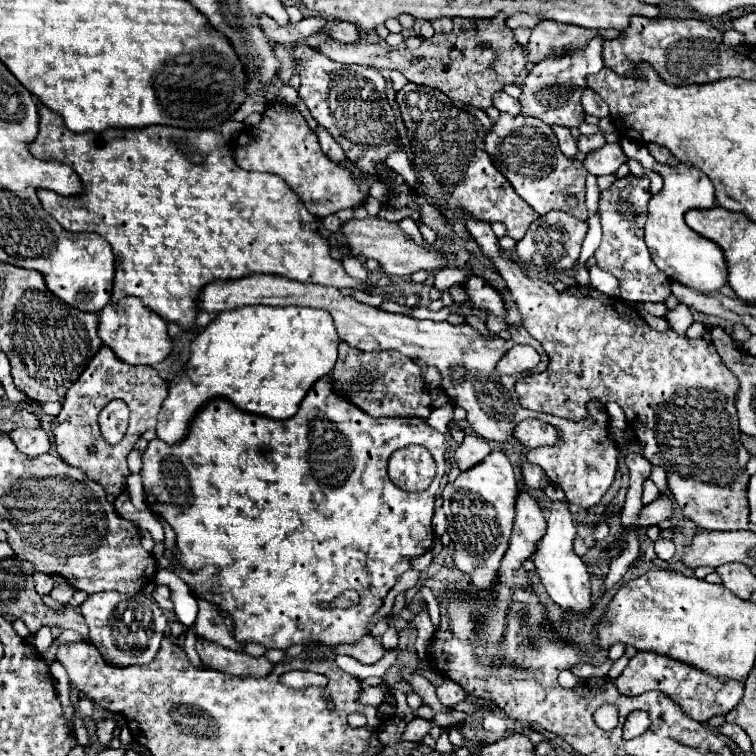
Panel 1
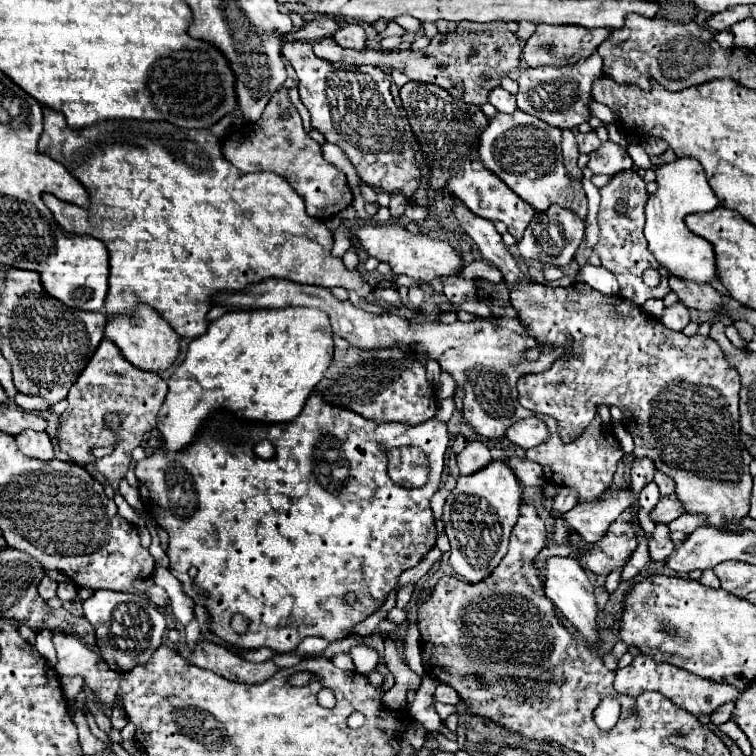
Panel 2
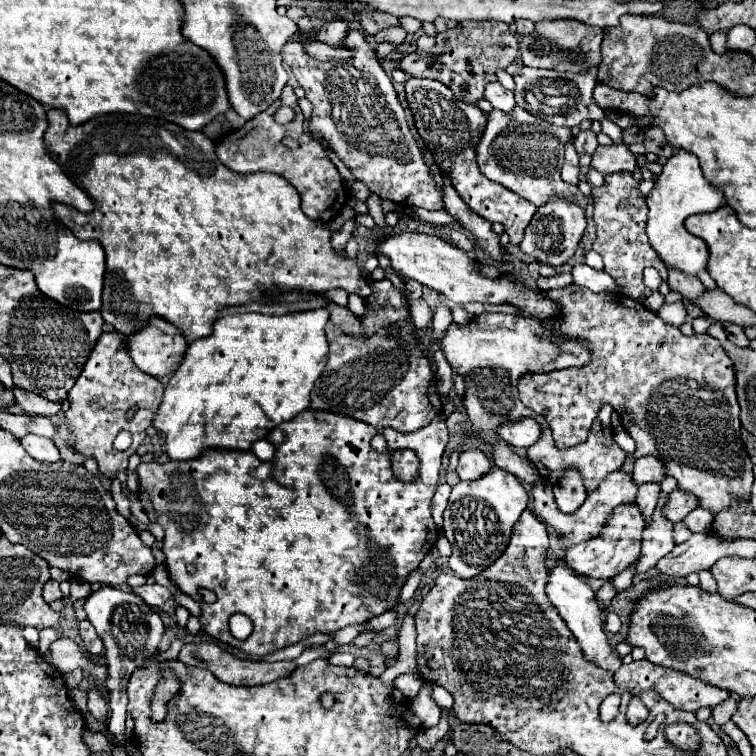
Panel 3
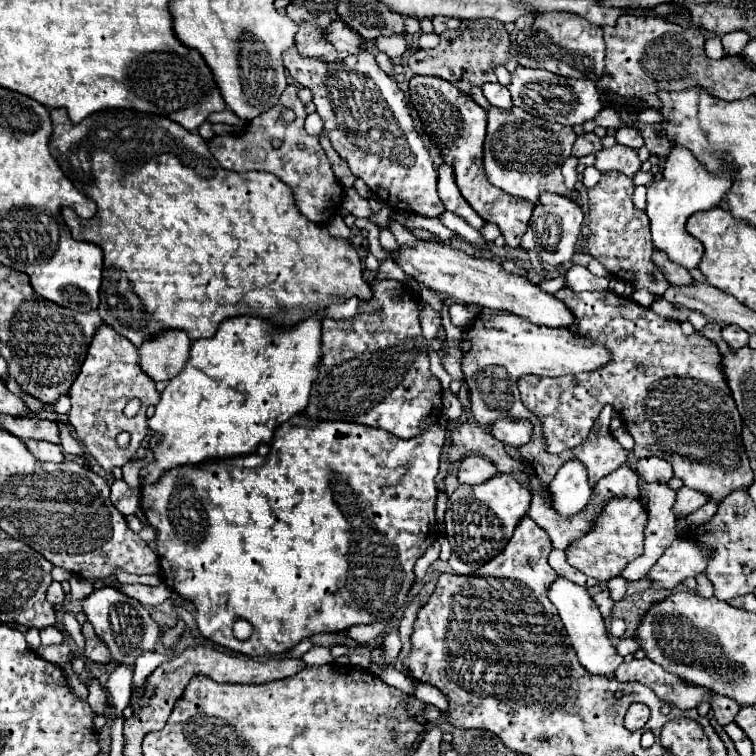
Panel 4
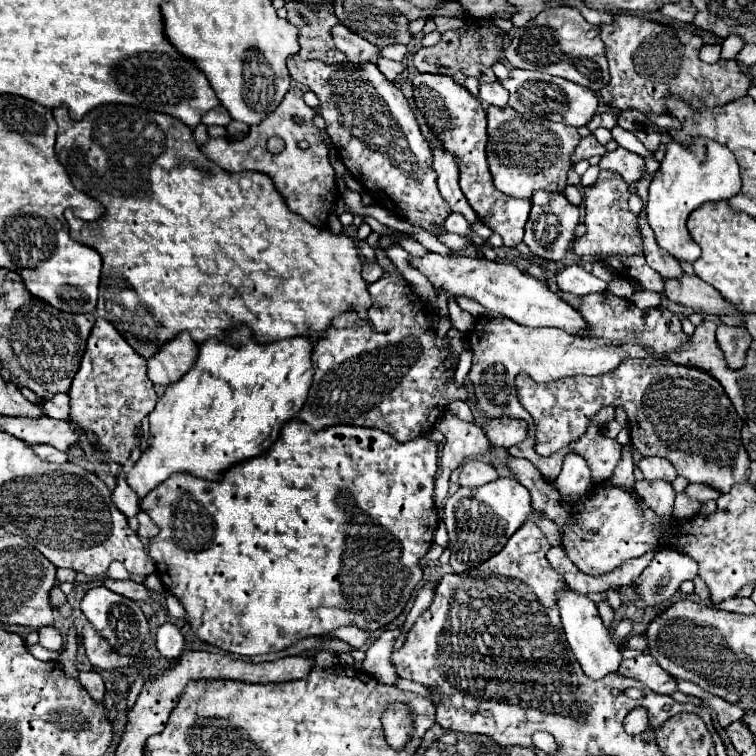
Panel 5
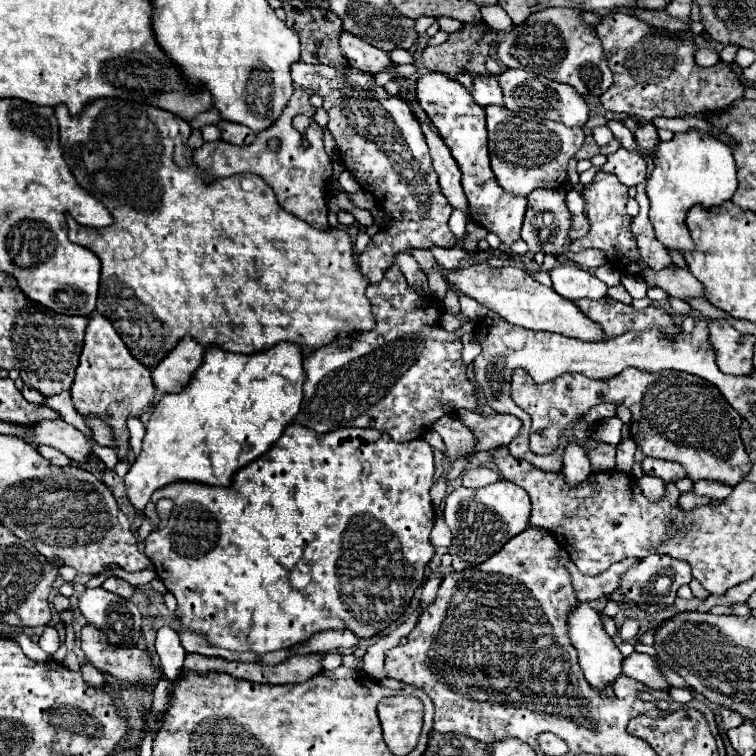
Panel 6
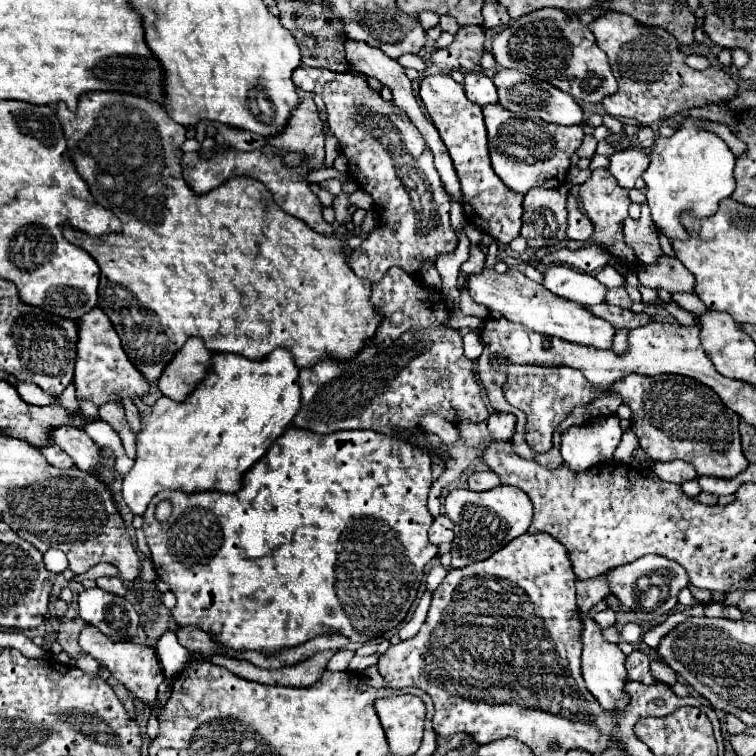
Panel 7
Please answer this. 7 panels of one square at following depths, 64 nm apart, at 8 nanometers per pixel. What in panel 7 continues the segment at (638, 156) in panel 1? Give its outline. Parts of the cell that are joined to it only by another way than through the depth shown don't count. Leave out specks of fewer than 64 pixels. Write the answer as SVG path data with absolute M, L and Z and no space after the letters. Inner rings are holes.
M684 124L680 130L674 132L674 136L670 138L658 138L652 146L650 152L650 166L644 172L644 182L646 182L646 200L648 206L652 210L652 220L656 224L656 228L670 240L686 240L688 232L682 228L680 224L680 214L690 210L694 216L698 218L706 218L710 214L714 214L718 210L720 200L728 198L734 188L736 188L736 180L734 180L734 154L730 152L728 144L714 136L712 132L700 130L694 124Z

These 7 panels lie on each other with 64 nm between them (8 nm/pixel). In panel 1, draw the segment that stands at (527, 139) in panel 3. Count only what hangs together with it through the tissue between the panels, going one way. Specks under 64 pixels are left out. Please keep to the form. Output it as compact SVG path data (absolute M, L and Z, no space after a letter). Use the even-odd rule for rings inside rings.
M500 114L500 118L494 122L492 130L486 136L486 150L494 158L496 168L510 180L514 190L522 200L526 200L540 216L548 214L550 210L562 210L570 216L576 216L580 220L588 218L588 208L584 202L586 194L586 168L582 168L582 162L576 158L566 158L562 150L558 148L558 140L552 134L550 126L544 124L538 118L530 116L510 116ZM566 194L576 194L578 206L568 208L564 202Z

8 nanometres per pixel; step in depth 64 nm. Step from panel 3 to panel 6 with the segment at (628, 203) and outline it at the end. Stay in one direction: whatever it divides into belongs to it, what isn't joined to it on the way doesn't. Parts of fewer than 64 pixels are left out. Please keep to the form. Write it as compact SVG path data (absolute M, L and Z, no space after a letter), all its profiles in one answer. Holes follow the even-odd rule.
M598 172L596 178L584 186L582 196L586 200L586 216L590 222L590 232L580 238L570 242L568 250L572 252L584 252L584 250L600 250L604 252L604 256L608 258L608 262L618 268L622 274L630 274L630 276L642 276L644 270L648 270L648 266L640 260L640 252L636 246L636 238L630 230L632 224L632 216L626 214L626 200L628 200L628 188L624 184L620 184L620 180L614 174L608 172Z

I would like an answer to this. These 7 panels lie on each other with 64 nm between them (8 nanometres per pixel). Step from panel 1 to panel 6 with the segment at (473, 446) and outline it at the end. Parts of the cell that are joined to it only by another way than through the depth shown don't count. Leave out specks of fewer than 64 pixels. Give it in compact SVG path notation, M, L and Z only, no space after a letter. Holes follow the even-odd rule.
M476 466L476 468L470 468L466 470L466 474L462 476L462 484L466 488L482 488L486 484L492 484L496 482L500 476L496 470L490 470L490 468L484 468L484 466Z

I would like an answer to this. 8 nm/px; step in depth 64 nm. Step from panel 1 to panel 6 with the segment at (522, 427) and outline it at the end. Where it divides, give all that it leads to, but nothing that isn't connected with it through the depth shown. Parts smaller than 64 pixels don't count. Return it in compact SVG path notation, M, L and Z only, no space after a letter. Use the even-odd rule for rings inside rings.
M458 410L458 418L474 430L478 436L478 450L492 450L500 446L508 446L522 430L522 422L516 416L508 414L490 414L490 416L480 416L472 410Z

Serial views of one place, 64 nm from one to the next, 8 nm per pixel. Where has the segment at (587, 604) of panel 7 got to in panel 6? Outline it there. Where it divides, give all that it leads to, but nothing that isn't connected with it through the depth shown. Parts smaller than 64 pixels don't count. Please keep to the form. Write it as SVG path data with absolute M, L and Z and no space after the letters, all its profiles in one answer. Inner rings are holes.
M560 548L558 550L558 562L566 566L570 578L572 578L572 586L576 592L576 598L582 602L590 602L594 598L600 596L610 596L622 582L622 576L636 564L640 564L640 558L630 558L630 560L622 560L618 564L614 564L612 568L608 568L606 572L598 574L598 576L586 576L582 574L576 564L570 560L570 556Z

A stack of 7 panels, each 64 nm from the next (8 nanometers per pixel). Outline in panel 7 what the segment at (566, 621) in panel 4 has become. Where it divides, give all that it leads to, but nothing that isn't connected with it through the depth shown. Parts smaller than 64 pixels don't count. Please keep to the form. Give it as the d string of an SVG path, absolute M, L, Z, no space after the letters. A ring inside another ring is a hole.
M582 614L582 628L580 628L580 642L582 642L582 676L586 682L586 688L592 692L592 696L606 708L624 708L628 702L628 696L624 696L622 688L626 682L626 668L624 660L626 656L616 644L610 644L602 636L602 628L598 628L596 620L590 614Z

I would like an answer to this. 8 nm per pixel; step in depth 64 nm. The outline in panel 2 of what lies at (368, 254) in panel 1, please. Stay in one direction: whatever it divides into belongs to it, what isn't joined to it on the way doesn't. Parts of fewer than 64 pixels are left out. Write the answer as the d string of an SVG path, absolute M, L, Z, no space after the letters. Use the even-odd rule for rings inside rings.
M358 224L358 226L354 226L354 236L358 240L358 246L366 254L378 258L380 262L390 264L390 268L396 276L406 274L412 278L422 278L424 282L430 282L434 276L442 276L444 294L454 306L460 306L462 300L466 300L466 298L476 298L476 286L478 286L476 280L468 282L468 280L454 278L456 272L464 266L464 260L448 242L428 238L424 234L414 236L398 224Z

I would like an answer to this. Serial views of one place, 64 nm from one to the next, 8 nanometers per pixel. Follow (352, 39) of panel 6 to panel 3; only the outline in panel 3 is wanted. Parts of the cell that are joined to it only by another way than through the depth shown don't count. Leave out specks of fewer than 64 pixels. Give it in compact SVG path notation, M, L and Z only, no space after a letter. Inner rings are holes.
M330 20L328 30L316 30L312 34L312 40L328 42L332 46L342 46L342 38L348 34L348 26L342 20Z

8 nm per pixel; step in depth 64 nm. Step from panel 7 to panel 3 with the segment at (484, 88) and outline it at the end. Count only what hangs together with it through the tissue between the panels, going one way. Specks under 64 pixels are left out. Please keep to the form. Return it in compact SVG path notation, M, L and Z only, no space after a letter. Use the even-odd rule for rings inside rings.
M498 82L486 86L484 98L502 112L512 112L512 108L514 108L514 94L510 90L506 90L504 86L500 86Z

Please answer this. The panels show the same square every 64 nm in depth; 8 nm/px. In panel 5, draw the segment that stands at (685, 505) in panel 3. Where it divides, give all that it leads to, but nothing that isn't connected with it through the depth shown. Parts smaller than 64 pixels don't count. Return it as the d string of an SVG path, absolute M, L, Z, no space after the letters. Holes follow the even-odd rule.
M690 484L690 486L686 486L686 490L684 490L684 494L690 498L690 500L696 500L696 502L700 502L700 504L704 504L704 502L708 502L708 500L716 500L718 496L720 496L720 492L714 492L714 488L706 488L704 484Z

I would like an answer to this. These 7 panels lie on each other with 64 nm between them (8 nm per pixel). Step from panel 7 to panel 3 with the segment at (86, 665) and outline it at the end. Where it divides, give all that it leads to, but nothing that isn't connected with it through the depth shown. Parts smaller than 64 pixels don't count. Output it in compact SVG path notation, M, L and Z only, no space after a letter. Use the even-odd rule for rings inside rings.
M92 688L88 692L88 710L92 712L92 716L98 722L106 722L108 720L108 700L102 696L102 692L98 688Z

